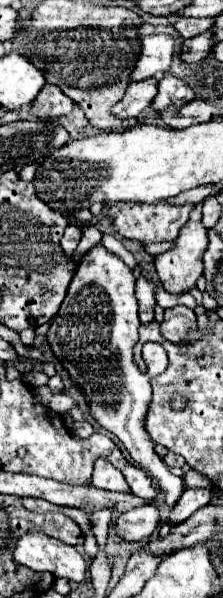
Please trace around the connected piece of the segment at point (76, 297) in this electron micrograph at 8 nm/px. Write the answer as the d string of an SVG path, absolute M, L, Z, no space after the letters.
M94 246L84 254L68 294L50 322L46 340L74 386L84 392L90 416L124 444L134 464L156 480L166 504L174 506L184 492L182 480L172 476L154 452L156 442L148 438L144 428L144 416L152 402L152 386L150 376L144 376L134 362L134 344L138 342L140 328L134 284L132 270L116 254L110 254L104 246Z

